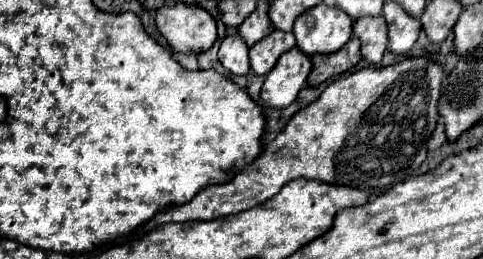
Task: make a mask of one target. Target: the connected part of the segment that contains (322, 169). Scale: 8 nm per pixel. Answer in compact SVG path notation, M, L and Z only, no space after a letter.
M404 59L390 67L364 67L360 71L332 81L314 103L302 107L296 115L292 115L292 119L278 133L278 137L264 145L262 153L250 165L238 171L230 181L206 185L194 195L192 201L184 205L170 205L168 209L158 211L134 235L148 233L154 227L170 221L210 221L224 215L240 213L244 209L268 201L272 195L280 191L284 183L298 177L360 189L384 189L388 185L402 181L426 159L426 143L436 127L436 103L440 97L442 77L444 71L436 63L424 59Z

